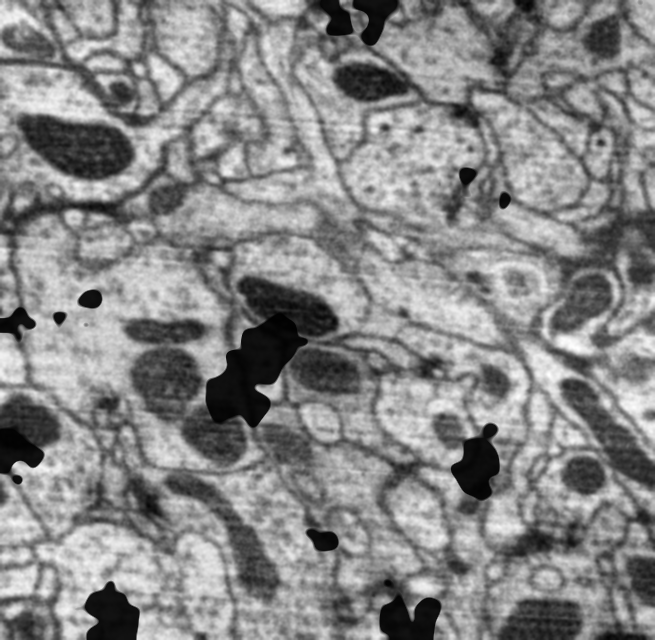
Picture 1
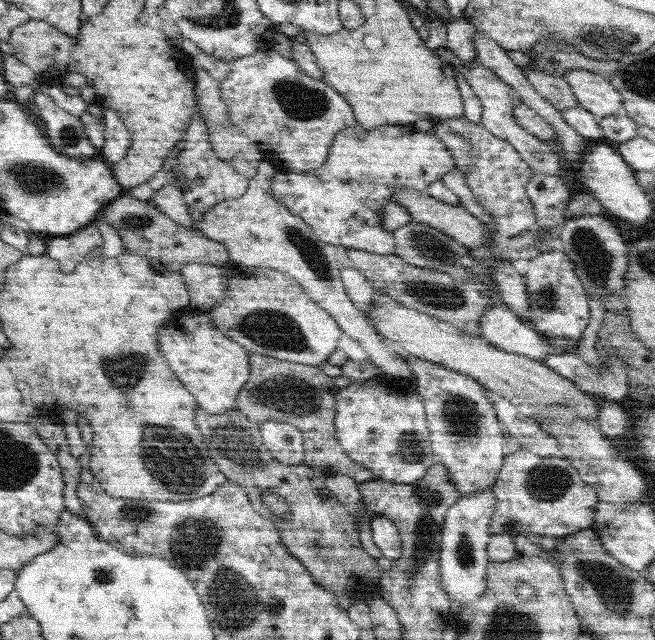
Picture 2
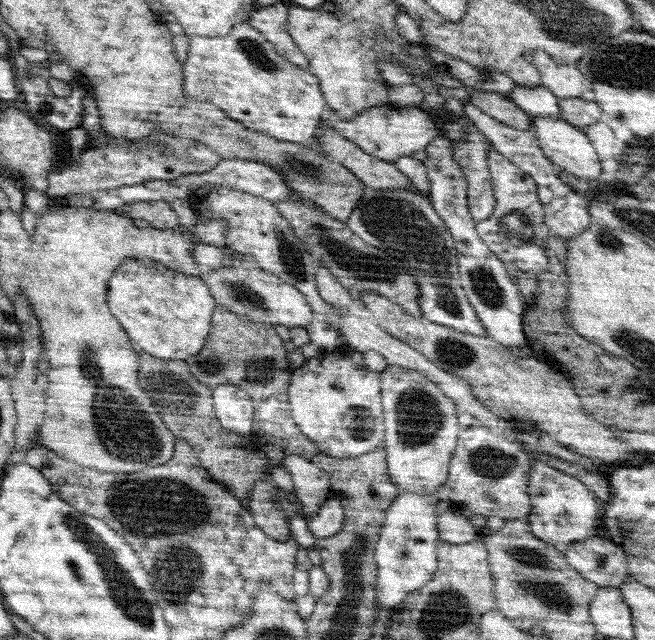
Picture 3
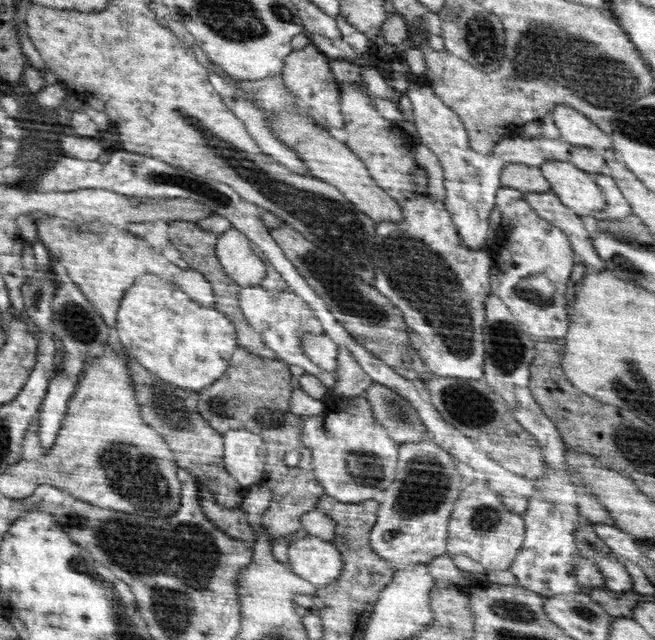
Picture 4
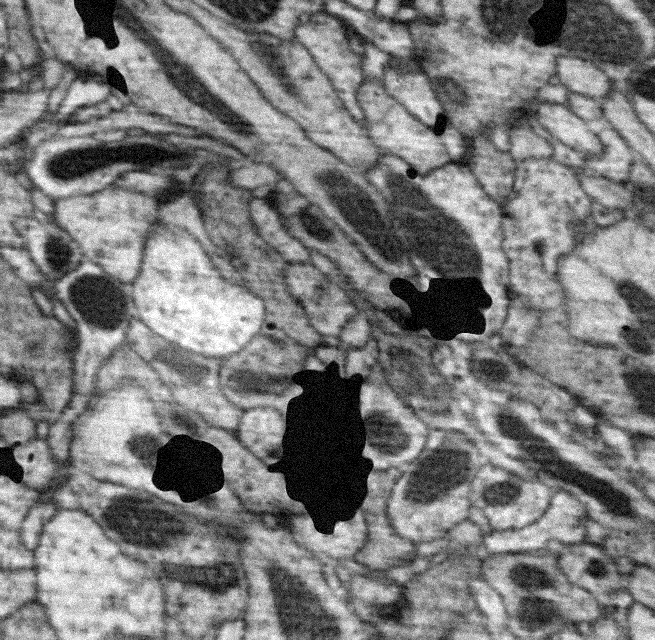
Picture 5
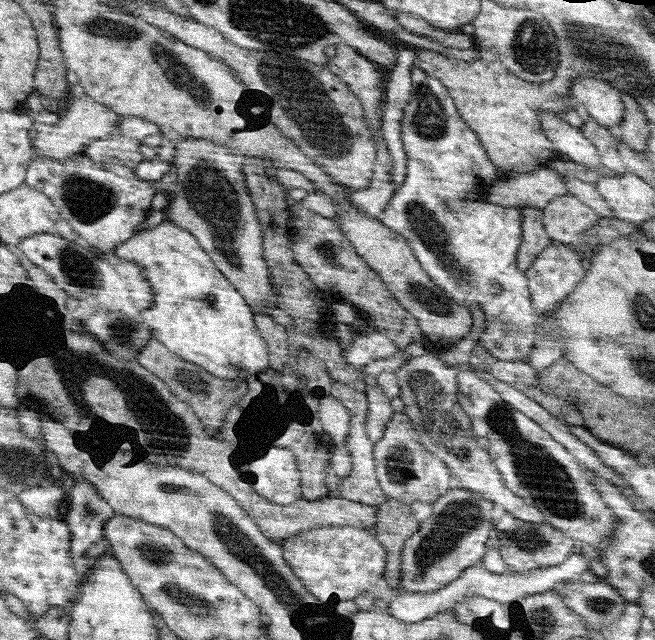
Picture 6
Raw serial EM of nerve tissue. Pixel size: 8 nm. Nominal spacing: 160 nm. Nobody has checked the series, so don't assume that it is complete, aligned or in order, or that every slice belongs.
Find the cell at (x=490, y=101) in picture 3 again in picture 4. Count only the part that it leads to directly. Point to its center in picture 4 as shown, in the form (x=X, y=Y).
(x=527, y=179)

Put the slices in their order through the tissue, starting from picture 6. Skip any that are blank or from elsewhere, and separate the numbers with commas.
6, 5, 4, 3, 2, 1

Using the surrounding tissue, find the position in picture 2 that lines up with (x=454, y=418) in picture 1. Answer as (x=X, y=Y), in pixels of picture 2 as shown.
(x=419, y=433)

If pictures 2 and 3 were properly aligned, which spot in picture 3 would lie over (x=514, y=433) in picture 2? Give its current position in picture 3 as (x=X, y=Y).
(x=470, y=414)

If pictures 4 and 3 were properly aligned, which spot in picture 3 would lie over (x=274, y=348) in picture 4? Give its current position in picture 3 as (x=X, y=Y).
(x=255, y=306)

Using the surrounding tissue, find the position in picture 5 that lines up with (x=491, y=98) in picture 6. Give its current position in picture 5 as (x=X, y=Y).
(x=459, y=59)

